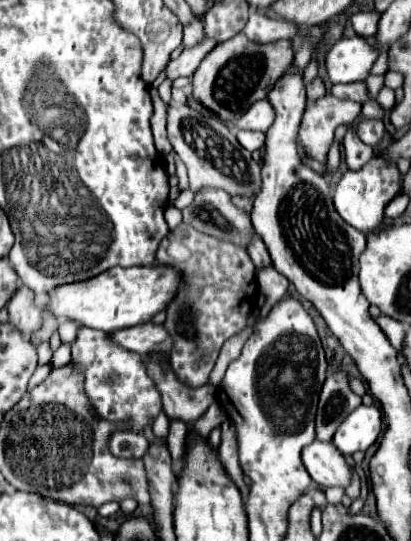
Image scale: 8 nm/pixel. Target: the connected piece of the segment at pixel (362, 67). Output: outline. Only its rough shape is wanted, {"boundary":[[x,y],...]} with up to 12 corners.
{"boundary":[[365,38],[325,52],[331,84],[359,82],[379,52]]}

